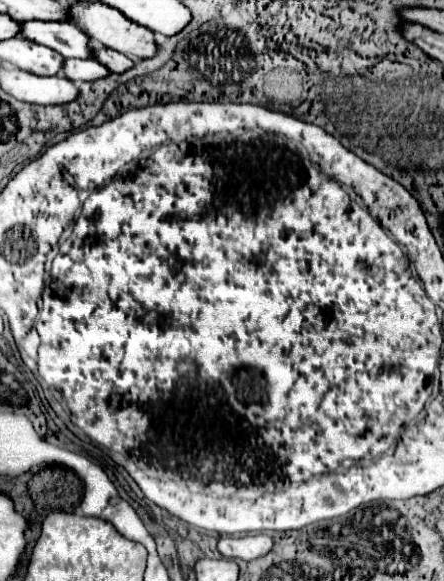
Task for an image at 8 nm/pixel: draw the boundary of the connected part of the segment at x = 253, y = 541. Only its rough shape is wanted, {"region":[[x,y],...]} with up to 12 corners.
{"region":[[263,533],[221,537],[223,557],[251,561],[269,553]]}

